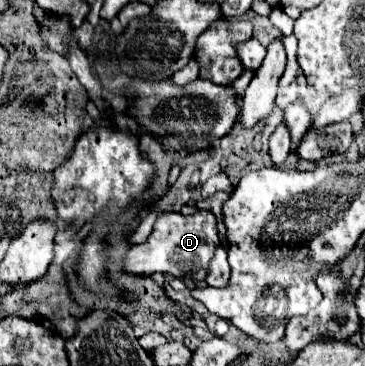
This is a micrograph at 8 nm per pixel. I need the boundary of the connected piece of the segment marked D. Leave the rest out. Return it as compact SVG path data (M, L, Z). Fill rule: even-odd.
M168 212L156 220L154 230L144 244L130 248L130 252L122 260L122 270L126 274L140 276L160 272L182 280L204 280L206 266L218 246L222 246L222 242L218 238L216 218L212 212L196 212L190 216Z

